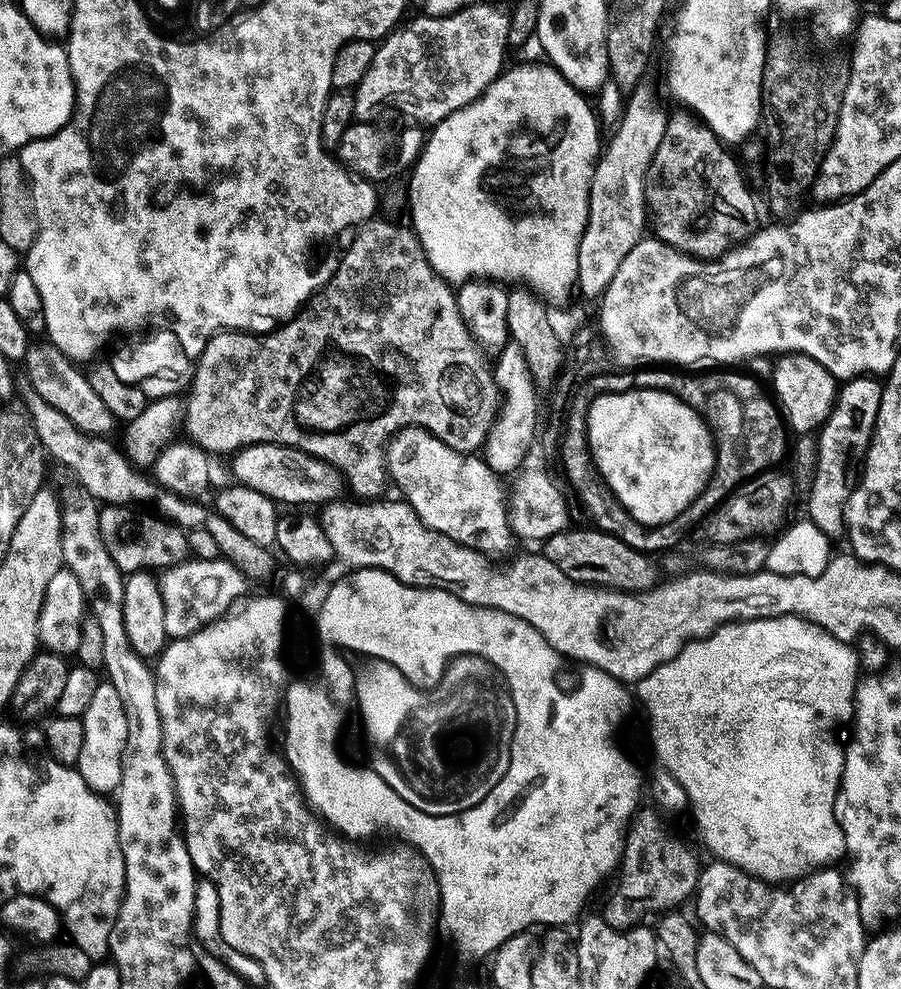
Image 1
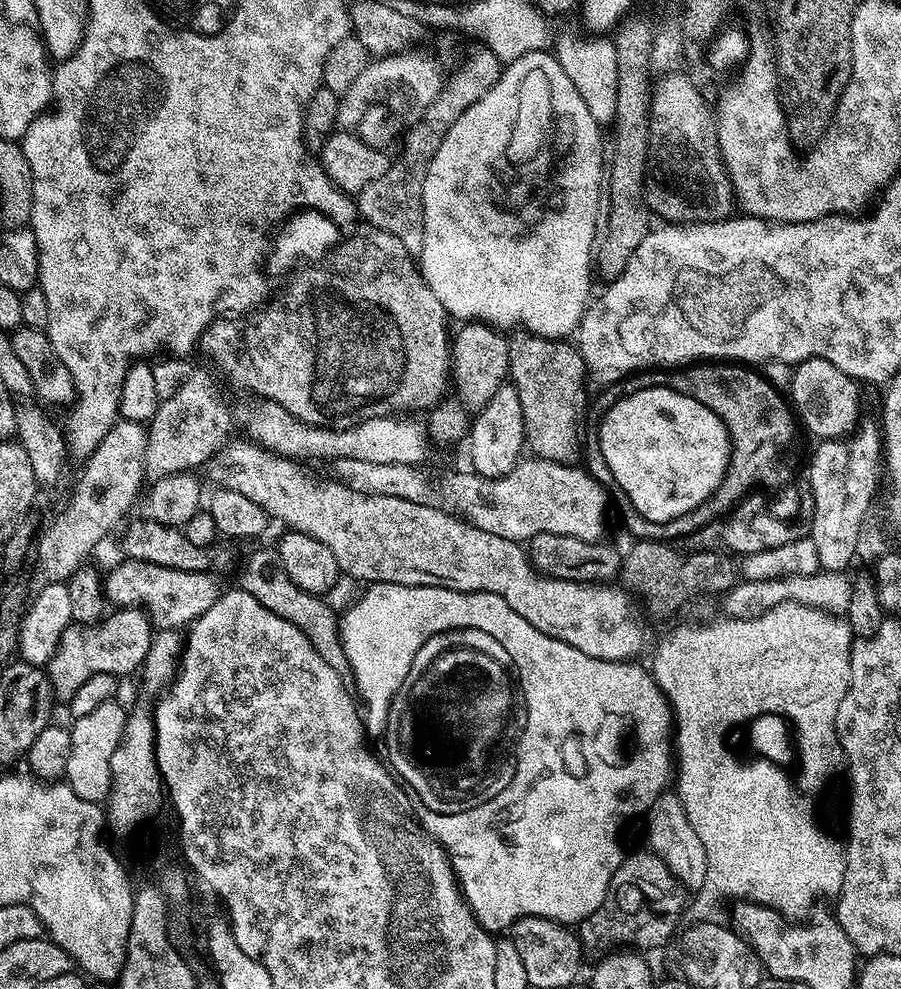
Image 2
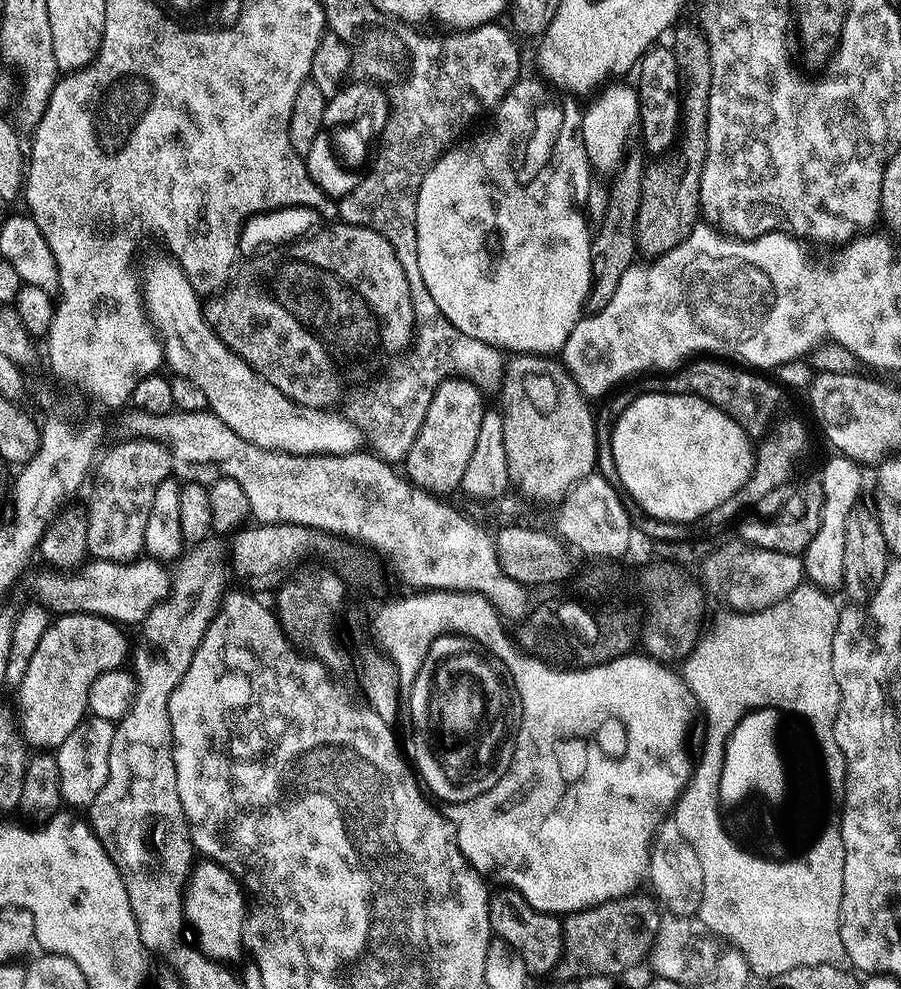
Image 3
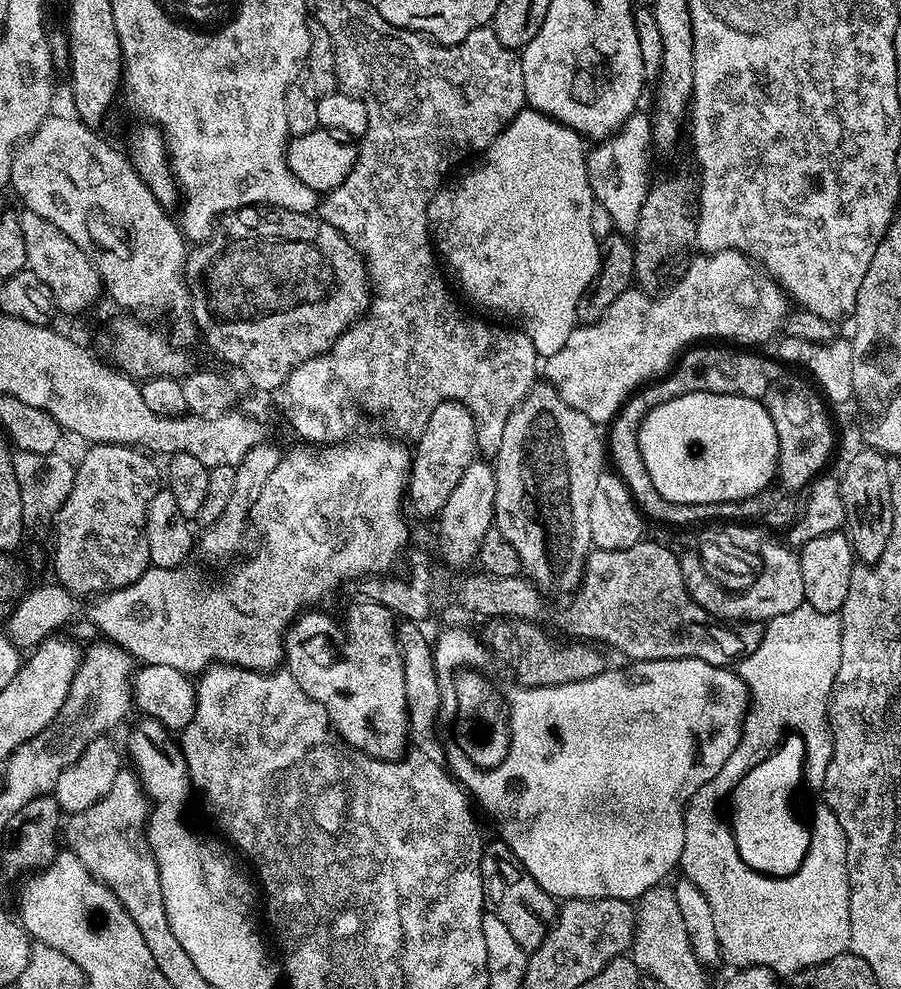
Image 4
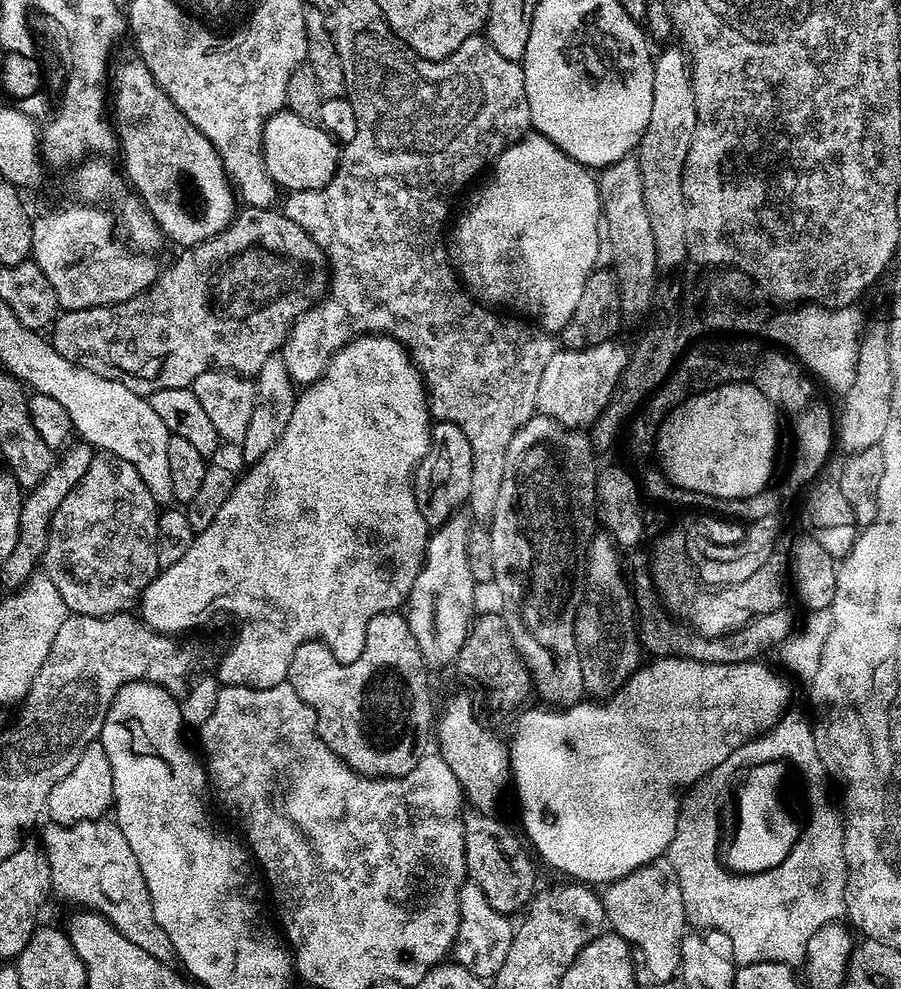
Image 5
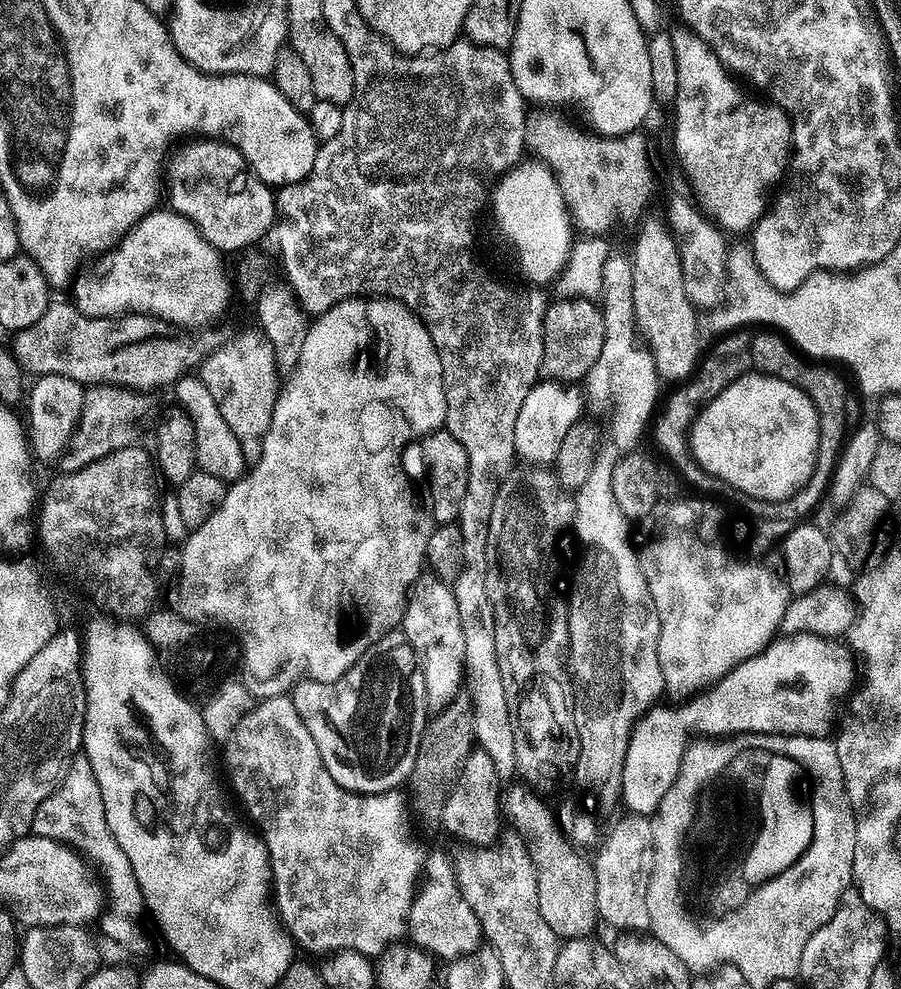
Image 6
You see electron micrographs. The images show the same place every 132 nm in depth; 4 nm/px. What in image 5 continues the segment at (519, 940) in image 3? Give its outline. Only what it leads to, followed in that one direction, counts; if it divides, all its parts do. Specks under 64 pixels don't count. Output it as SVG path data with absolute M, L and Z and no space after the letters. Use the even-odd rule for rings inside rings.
M468 810L464 813L464 853L466 854L467 875L486 894L486 902L496 912L519 913L527 909L537 891L536 870L524 853L525 845L516 841L516 836L504 824L496 821L495 815L487 812Z

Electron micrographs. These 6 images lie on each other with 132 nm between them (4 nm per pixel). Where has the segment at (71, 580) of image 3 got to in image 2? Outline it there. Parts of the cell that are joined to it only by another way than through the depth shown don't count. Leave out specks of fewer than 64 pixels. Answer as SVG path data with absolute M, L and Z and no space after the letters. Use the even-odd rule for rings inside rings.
M127 558L121 559L121 564L109 576L105 575L102 587L109 601L122 608L143 608L147 611L149 620L157 629L183 629L191 625L214 602L222 591L217 577L211 572L183 572L170 570L166 566L158 566L150 562L138 562Z

